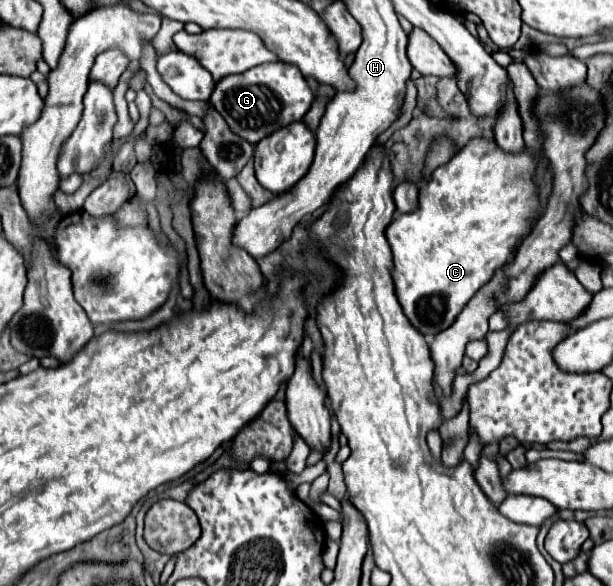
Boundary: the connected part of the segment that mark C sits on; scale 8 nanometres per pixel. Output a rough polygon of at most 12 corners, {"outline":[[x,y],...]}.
{"outline":[[470,140],[386,228],[424,336],[452,326],[540,212],[526,148]]}

